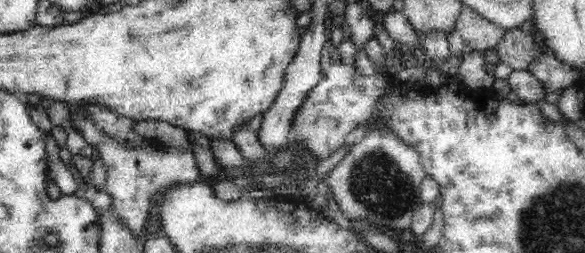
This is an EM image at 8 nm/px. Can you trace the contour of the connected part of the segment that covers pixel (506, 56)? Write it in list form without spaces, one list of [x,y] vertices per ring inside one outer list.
[[[519,27],[509,29],[496,46],[499,61],[515,70],[527,70],[535,58],[541,54],[535,48],[535,40],[529,30]]]

